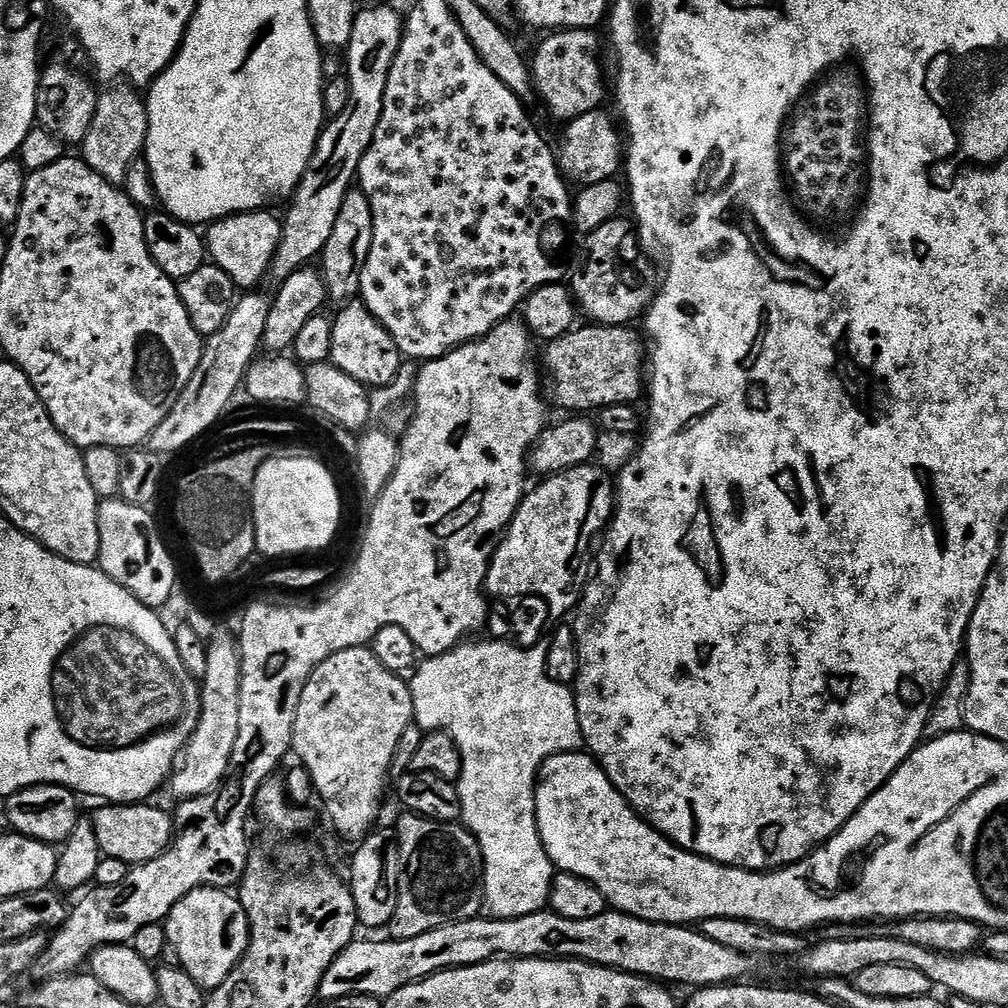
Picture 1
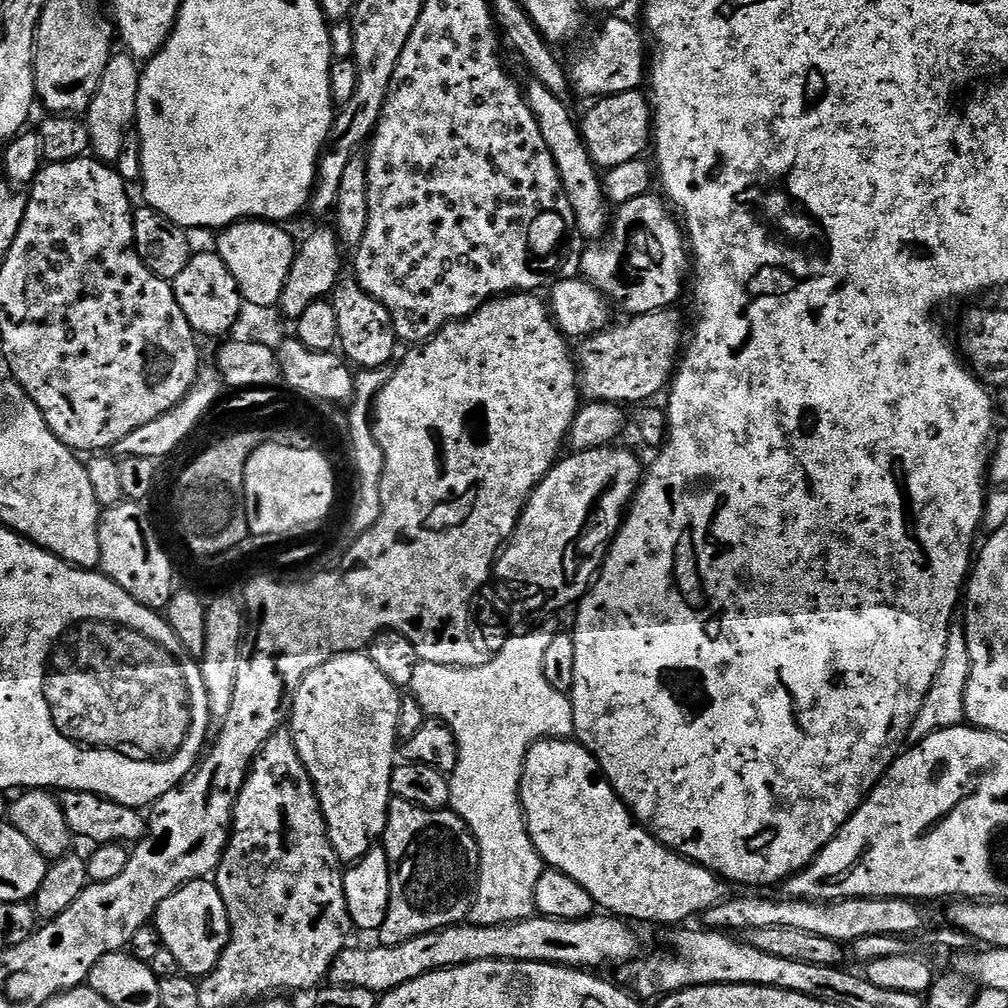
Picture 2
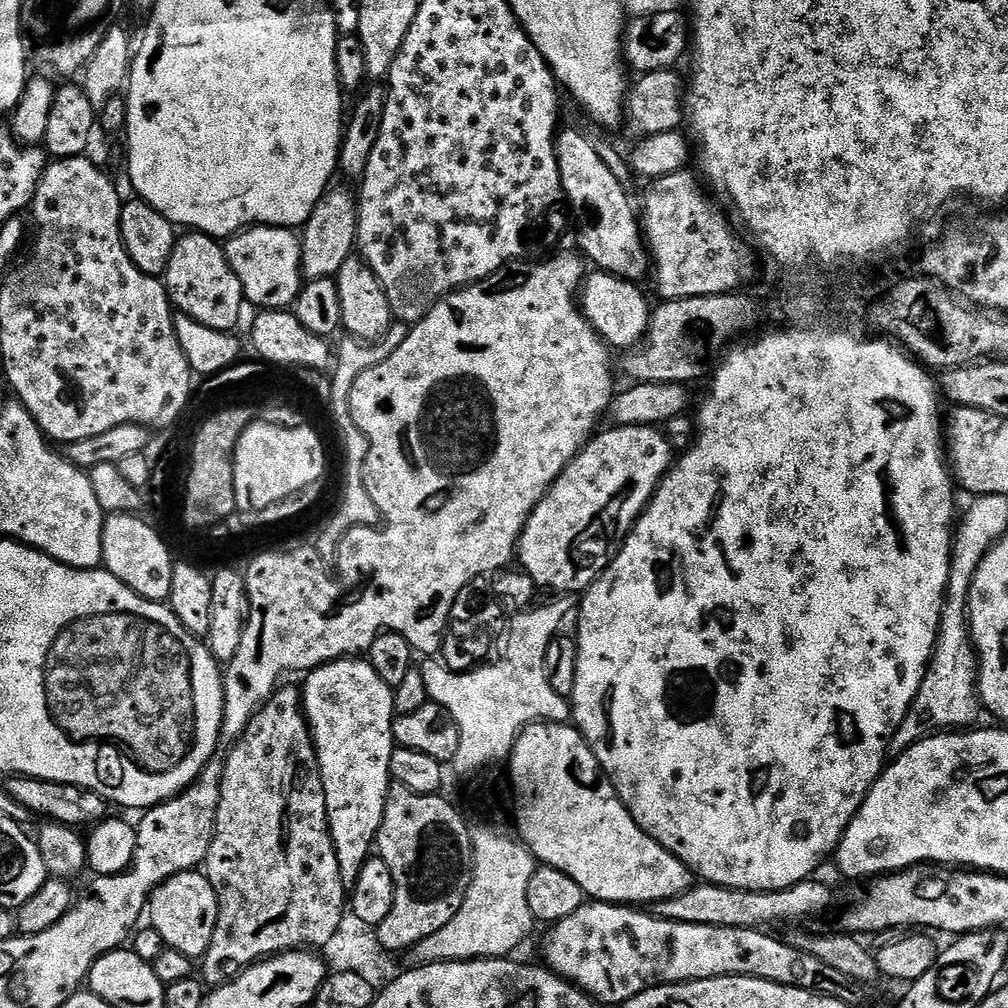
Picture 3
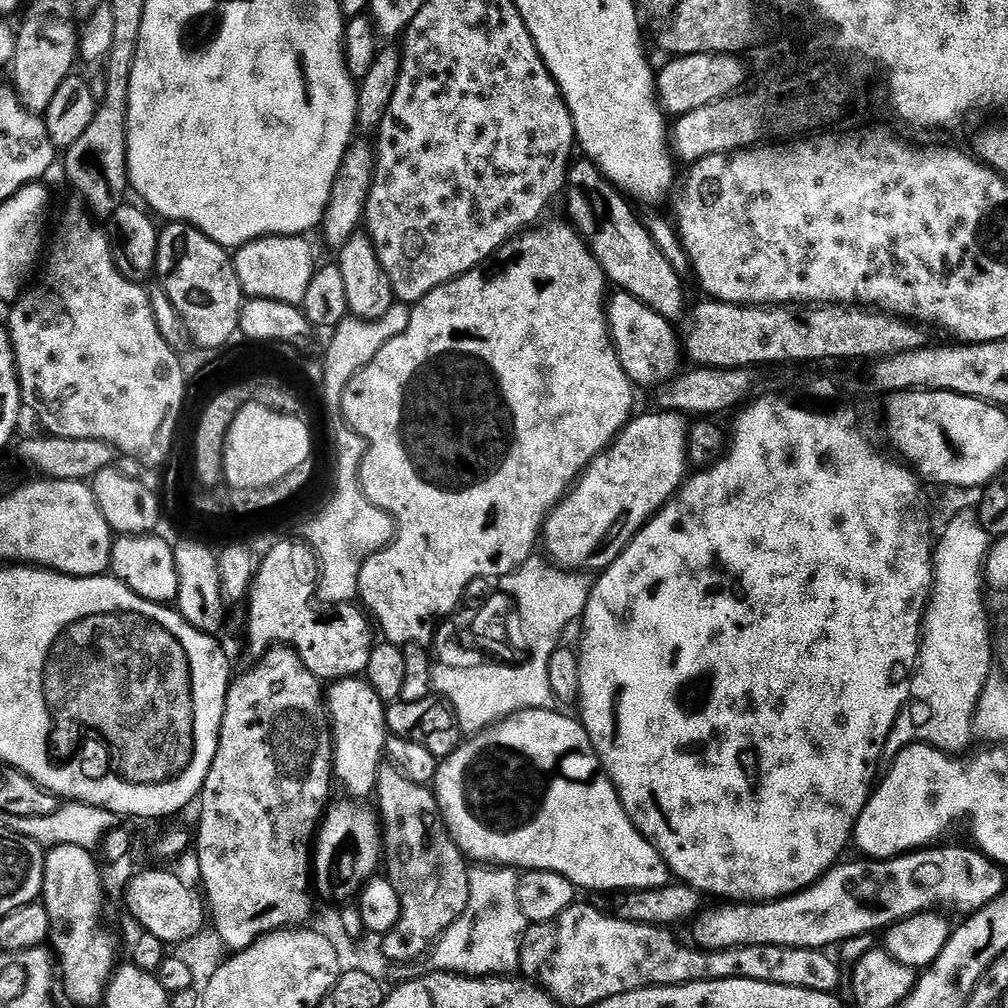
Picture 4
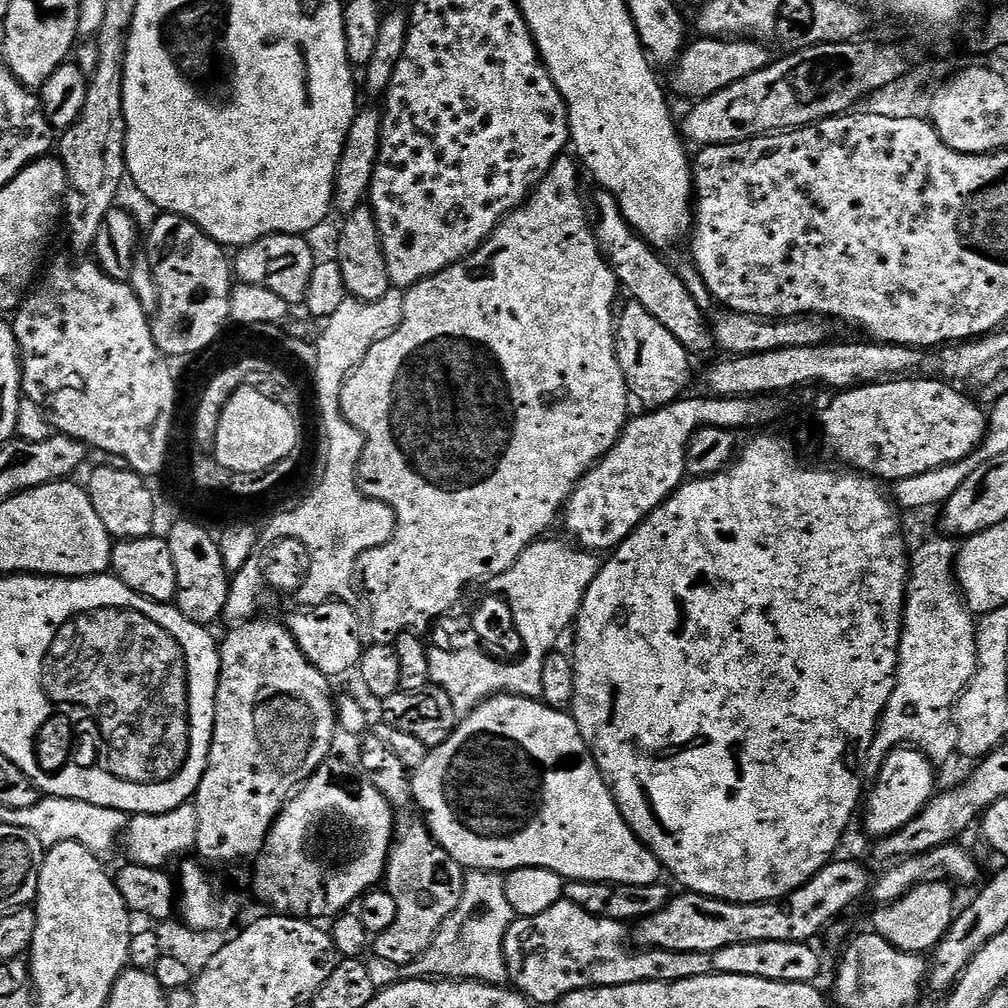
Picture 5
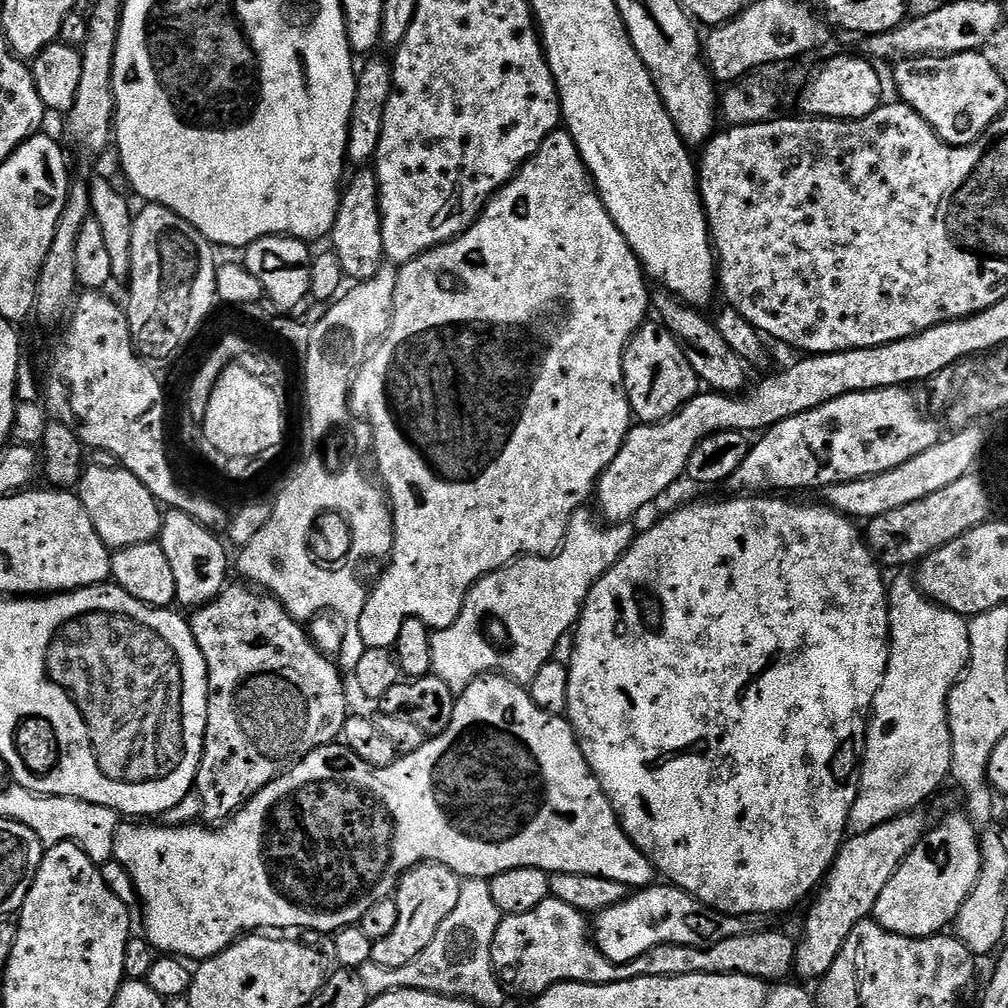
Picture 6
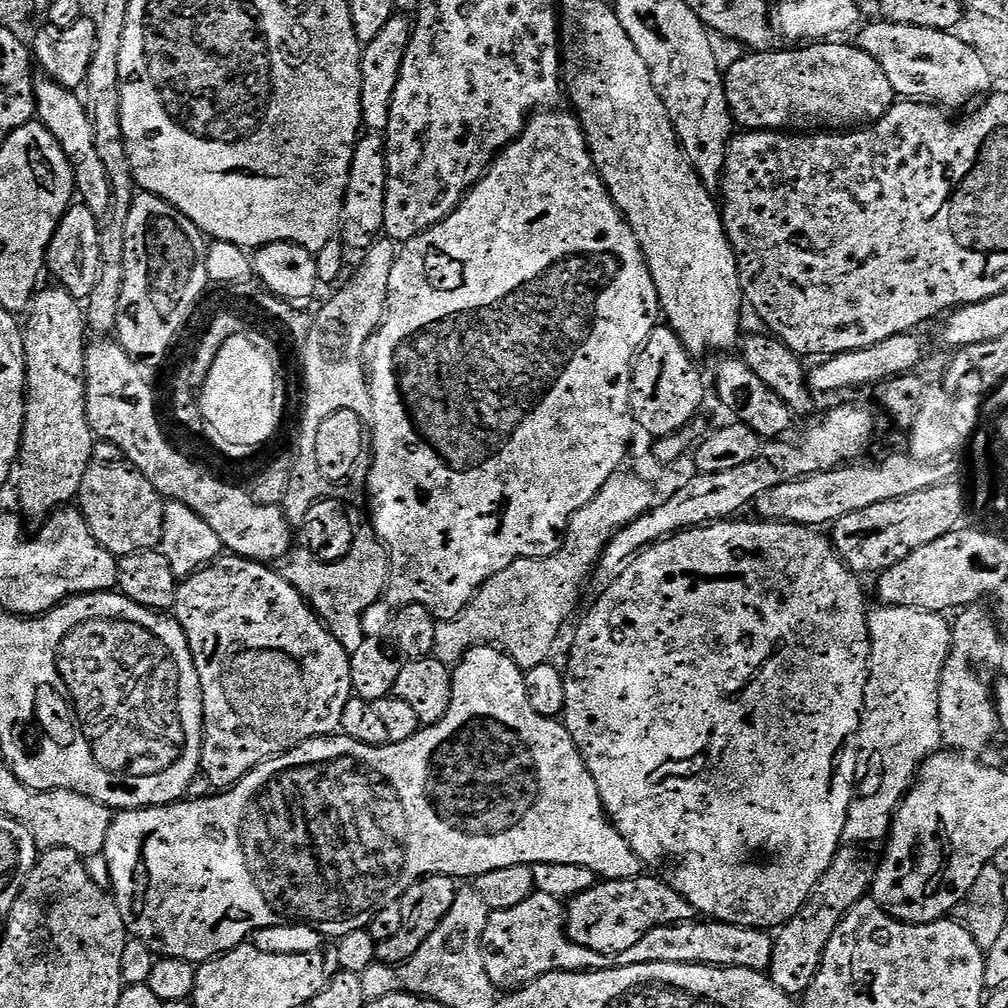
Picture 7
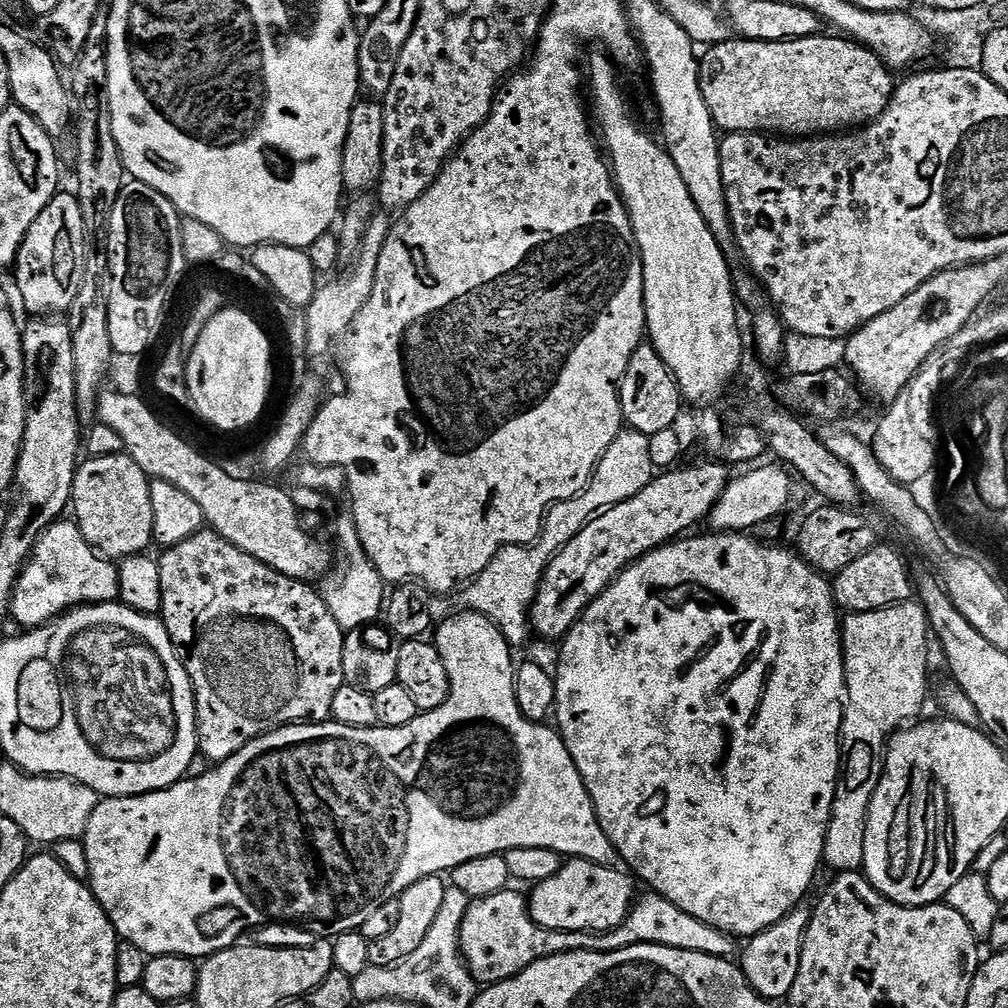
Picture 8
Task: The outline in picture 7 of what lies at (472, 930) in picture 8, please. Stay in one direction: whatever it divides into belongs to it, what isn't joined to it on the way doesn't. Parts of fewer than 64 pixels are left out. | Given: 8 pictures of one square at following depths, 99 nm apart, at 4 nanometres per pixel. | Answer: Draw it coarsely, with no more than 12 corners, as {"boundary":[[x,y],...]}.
{"boundary":[[533,891],[489,911],[480,954],[500,990],[603,968],[568,937],[561,901]]}

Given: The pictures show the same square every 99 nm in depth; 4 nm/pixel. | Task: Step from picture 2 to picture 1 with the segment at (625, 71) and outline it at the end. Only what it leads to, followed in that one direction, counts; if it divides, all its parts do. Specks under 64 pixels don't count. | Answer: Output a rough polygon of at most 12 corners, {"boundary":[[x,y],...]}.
{"boundary":[[553,31],[530,56],[532,86],[559,122],[604,100],[600,40]]}

